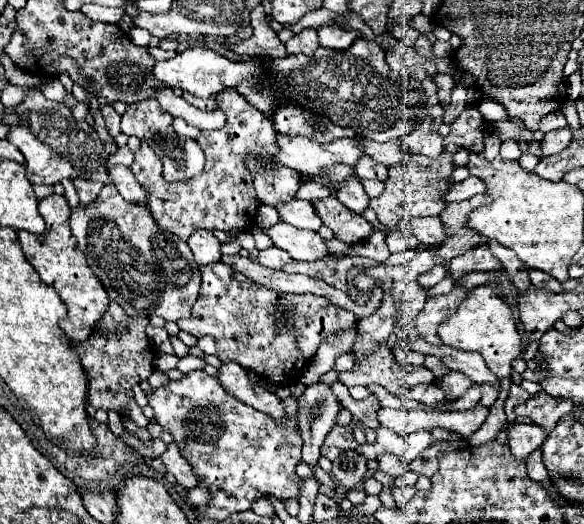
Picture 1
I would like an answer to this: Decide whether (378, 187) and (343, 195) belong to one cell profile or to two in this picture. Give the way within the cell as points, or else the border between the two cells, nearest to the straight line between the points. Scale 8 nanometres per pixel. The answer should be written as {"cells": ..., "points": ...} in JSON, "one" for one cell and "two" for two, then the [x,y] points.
{"cells":"two","points":[[360,179],[361,184],[365,189],[365,192],[368,194],[371,200]]}

